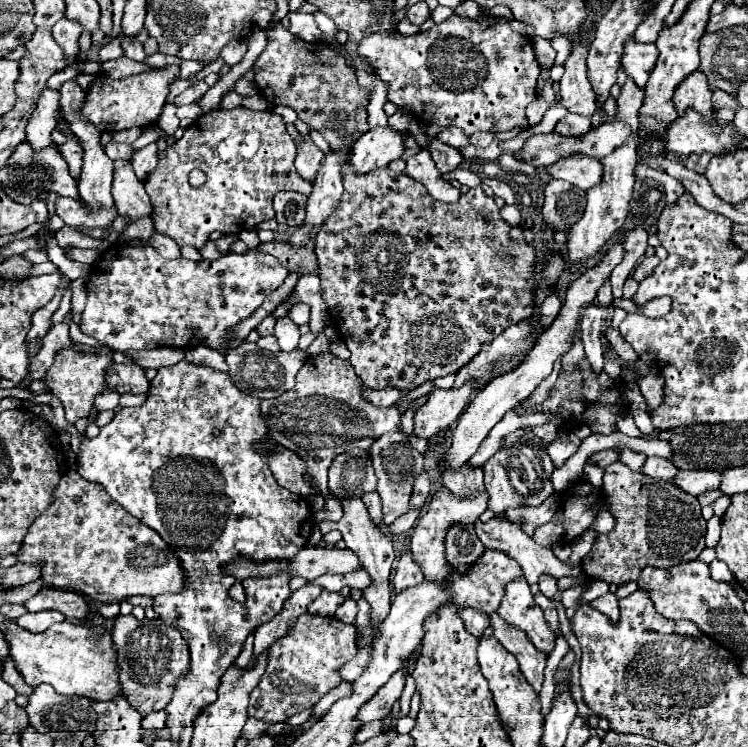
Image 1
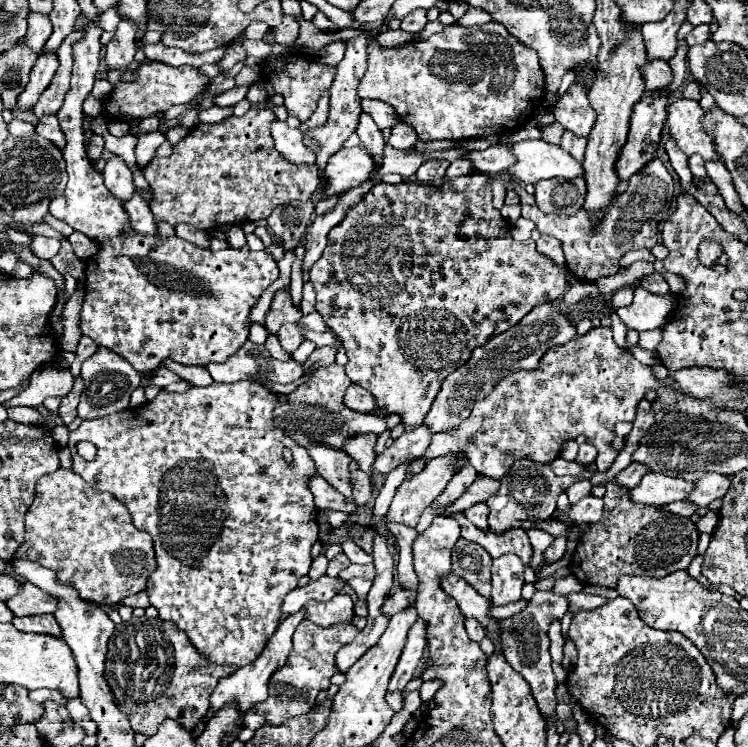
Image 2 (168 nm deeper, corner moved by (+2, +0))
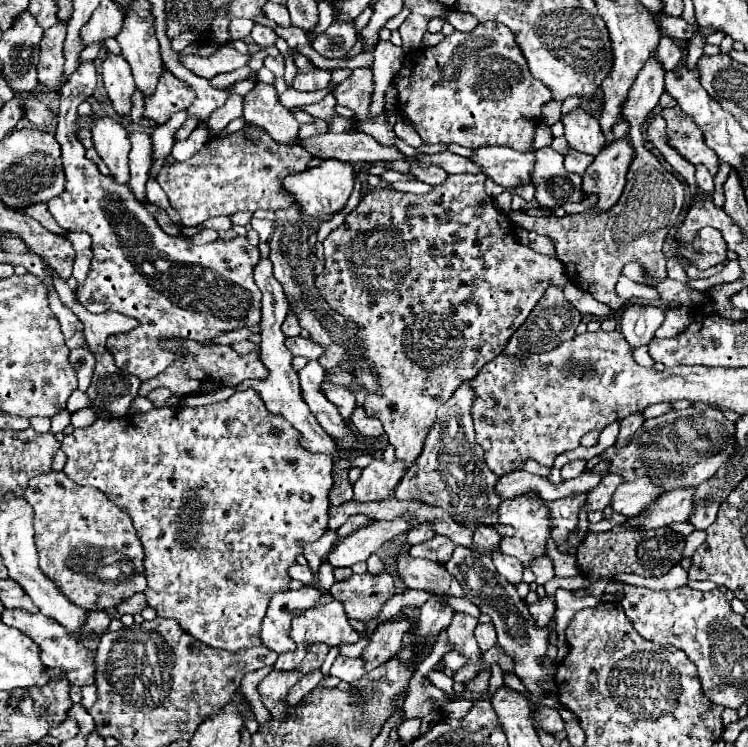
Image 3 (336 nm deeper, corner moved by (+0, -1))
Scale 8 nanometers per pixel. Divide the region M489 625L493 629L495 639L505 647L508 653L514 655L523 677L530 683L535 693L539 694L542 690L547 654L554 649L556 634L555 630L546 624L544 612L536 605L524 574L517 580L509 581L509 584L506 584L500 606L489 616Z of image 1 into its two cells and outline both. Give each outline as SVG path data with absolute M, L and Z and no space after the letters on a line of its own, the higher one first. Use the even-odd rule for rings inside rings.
M524 574L506 584L497 612L503 621L522 629L538 651L547 654L553 651L555 630L546 624L544 612L536 605Z
M497 611L490 614L489 625L493 629L495 639L505 647L508 653L514 655L523 677L530 683L535 693L539 694L542 690L547 653L538 651L534 643L529 641L526 633L522 632L522 629L503 621Z

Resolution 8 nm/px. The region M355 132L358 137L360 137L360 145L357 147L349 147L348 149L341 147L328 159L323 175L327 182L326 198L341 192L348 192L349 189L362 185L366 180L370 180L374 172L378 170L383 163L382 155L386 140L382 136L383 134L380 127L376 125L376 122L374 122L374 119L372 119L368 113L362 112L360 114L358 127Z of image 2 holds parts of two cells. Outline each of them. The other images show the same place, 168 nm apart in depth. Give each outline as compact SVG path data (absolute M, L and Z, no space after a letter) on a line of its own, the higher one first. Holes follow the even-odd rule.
M362 112L355 132L358 137L360 137L360 145L364 146L364 148L374 156L376 170L378 170L383 163L382 155L386 144L380 127L376 125L376 122L374 122L374 119L372 119L368 113Z
M364 146L341 147L326 164L323 175L327 182L326 198L362 185L375 171L375 158Z

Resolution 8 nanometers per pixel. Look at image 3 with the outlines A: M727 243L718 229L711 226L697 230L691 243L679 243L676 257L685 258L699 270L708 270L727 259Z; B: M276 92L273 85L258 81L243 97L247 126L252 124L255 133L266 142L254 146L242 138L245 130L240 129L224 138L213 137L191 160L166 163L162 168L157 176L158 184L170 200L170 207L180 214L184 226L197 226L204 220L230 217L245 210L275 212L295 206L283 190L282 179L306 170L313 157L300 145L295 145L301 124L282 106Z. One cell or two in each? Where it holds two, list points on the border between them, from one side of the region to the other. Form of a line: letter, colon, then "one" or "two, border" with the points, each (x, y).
A: one
B: two, border (256, 129), (260, 128), (275, 141), (294, 145)

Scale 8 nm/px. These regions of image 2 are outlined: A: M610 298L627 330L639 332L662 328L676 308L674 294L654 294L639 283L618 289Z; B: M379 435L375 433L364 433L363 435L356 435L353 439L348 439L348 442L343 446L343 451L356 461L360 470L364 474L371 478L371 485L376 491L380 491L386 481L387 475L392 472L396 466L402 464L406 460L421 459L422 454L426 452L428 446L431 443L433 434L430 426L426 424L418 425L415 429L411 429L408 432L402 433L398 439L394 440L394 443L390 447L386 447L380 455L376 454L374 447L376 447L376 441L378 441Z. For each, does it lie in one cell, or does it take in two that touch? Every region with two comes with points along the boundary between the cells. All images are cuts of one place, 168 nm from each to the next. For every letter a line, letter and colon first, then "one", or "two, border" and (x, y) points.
A: two, border (635, 286), (631, 302), (626, 306), (615, 308)
B: two, border (377, 455), (373, 460), (373, 466), (377, 471), (382, 472), (386, 476)

